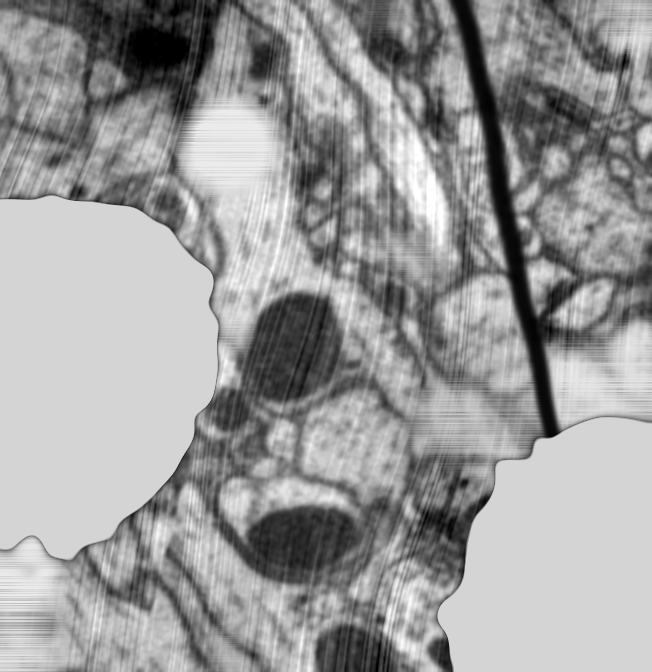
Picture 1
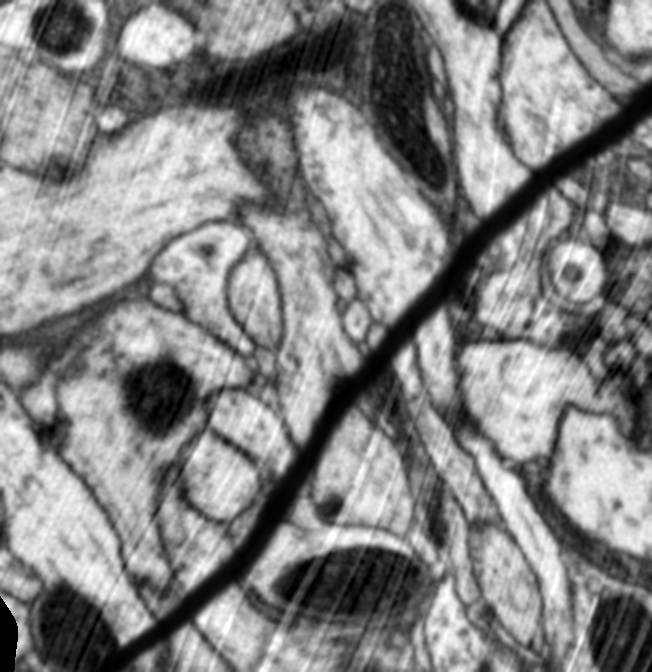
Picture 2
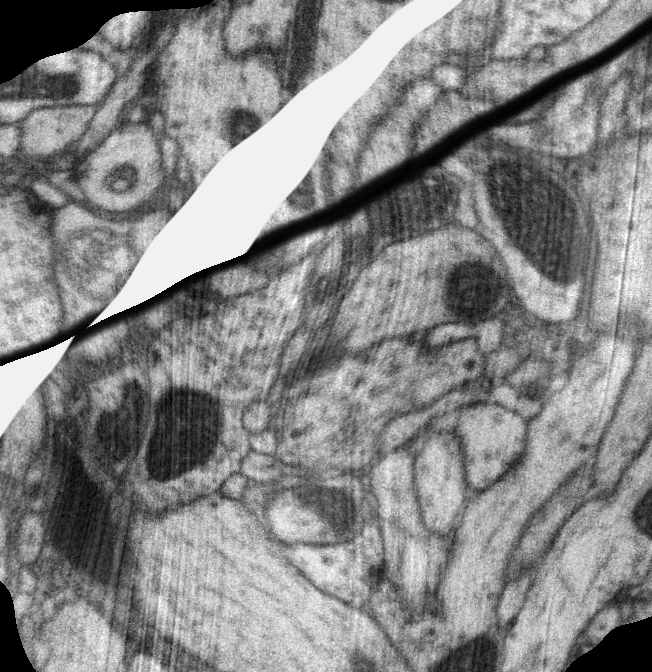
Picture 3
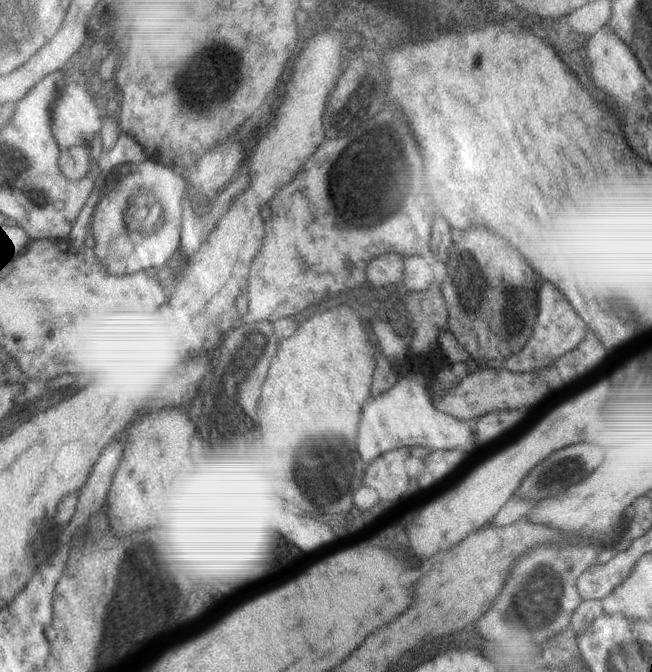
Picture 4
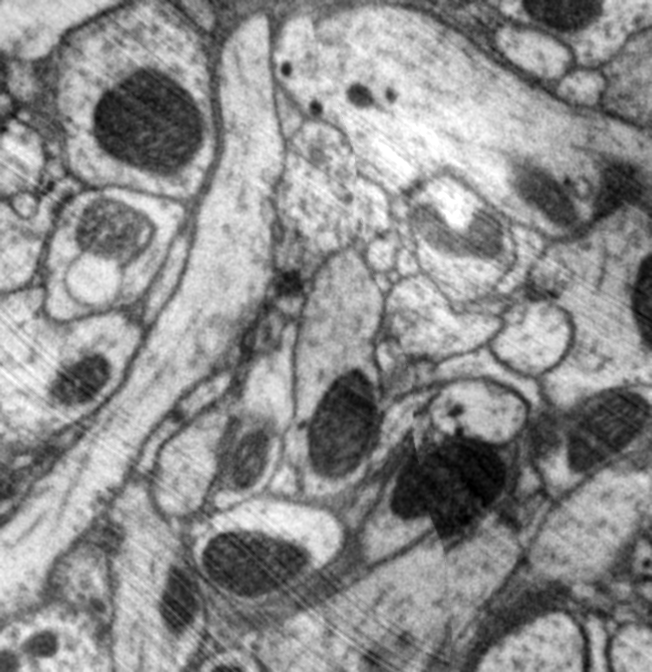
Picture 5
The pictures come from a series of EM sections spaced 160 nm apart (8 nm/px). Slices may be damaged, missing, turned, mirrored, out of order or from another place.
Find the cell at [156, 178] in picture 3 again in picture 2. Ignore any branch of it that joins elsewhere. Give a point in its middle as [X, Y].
[577, 268]

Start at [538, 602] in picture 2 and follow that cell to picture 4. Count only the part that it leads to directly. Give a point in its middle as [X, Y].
[151, 486]

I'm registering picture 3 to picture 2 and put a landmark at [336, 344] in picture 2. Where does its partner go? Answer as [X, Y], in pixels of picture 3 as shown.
[289, 436]

